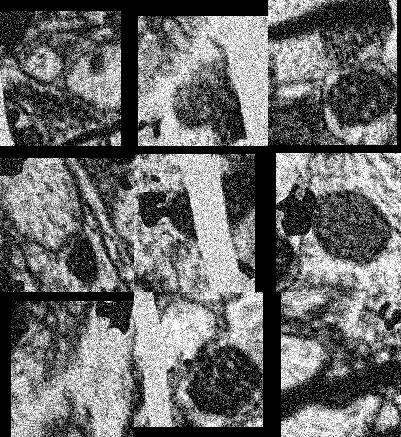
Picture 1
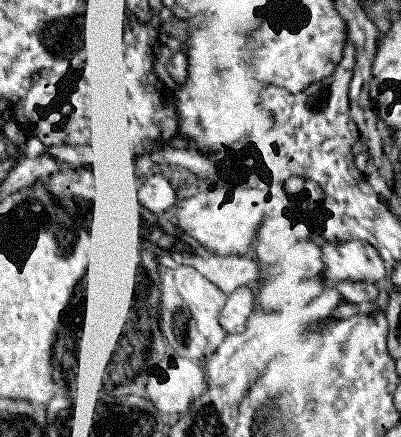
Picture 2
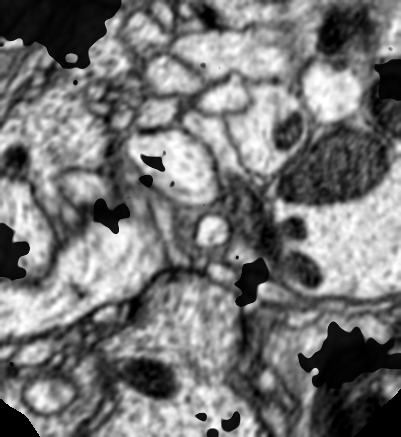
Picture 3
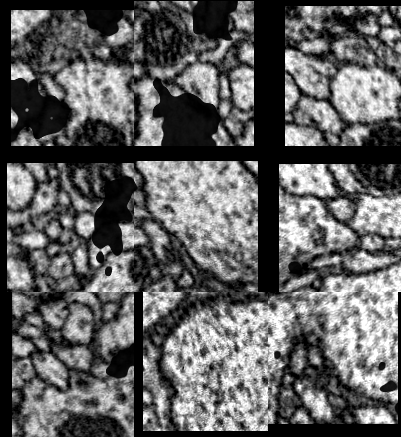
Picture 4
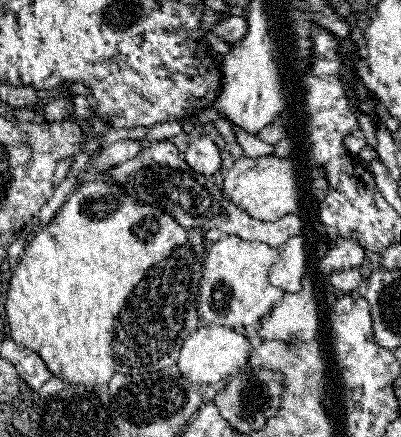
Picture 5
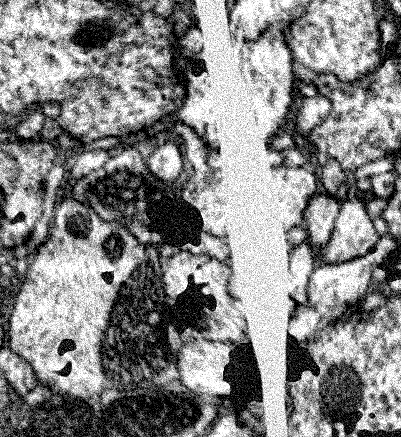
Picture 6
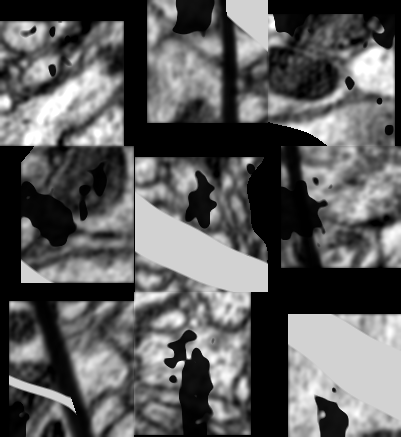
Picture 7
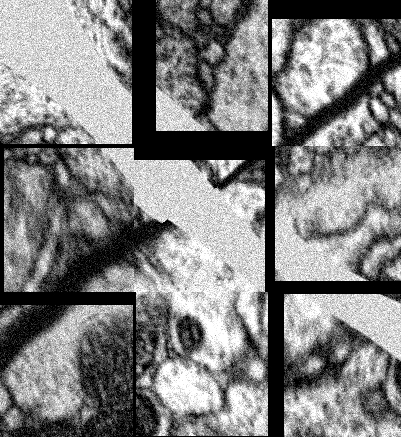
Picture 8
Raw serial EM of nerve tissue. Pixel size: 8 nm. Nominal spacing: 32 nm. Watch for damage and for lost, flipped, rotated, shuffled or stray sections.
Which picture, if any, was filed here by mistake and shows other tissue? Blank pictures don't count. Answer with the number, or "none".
4

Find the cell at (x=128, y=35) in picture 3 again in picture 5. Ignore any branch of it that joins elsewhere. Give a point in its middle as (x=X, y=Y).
(x=348, y=254)

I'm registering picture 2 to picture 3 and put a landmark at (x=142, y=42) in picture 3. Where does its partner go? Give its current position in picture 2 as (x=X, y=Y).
(x=350, y=256)

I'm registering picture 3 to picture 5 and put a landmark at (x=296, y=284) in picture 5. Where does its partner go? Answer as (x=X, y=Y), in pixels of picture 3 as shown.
(x=231, y=77)

